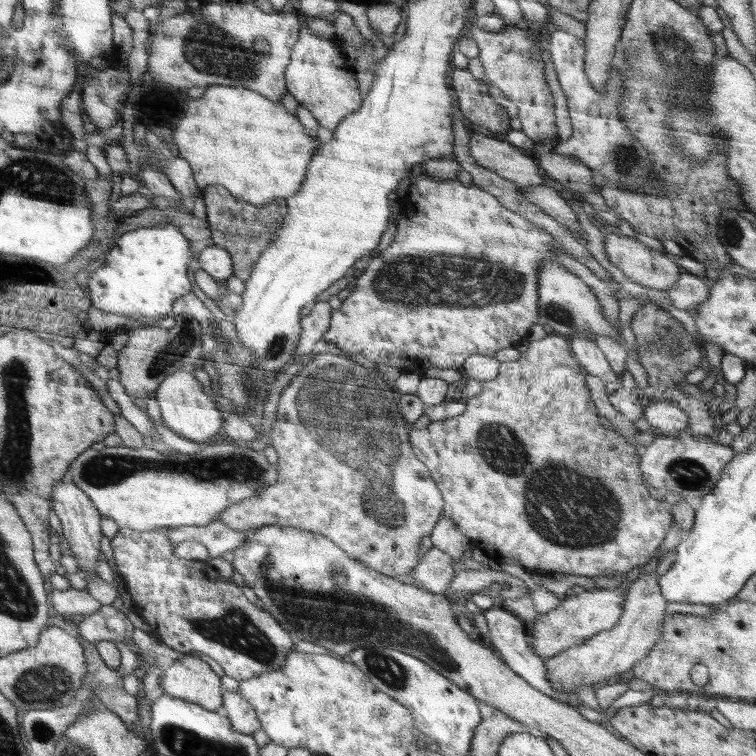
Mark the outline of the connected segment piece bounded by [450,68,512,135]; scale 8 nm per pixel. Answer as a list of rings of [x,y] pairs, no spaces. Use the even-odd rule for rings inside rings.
[[[456,68],[450,80],[456,105],[469,124],[479,125],[486,133],[507,135],[510,132],[511,118],[490,97],[485,79],[476,79],[467,68]]]

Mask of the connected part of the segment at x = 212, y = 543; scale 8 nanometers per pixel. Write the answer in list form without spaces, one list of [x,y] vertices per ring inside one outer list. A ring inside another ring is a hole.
[[[219,520],[207,525],[182,525],[166,527],[166,538],[175,545],[185,540],[195,540],[203,544],[210,558],[220,557],[223,552],[239,547],[247,539],[247,530],[234,530]]]

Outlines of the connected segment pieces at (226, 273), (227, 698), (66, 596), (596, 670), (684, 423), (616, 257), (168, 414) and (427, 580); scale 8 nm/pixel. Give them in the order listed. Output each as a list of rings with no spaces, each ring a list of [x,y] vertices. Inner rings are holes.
[[[218,245],[201,246],[196,259],[196,267],[221,283],[230,278],[234,270],[230,253]]]
[[[224,690],[223,704],[228,711],[233,729],[242,734],[252,735],[261,729],[255,708],[238,691]]]
[[[51,588],[52,606],[61,614],[69,617],[76,614],[91,615],[101,609],[103,605],[98,599],[94,598],[87,589],[77,590],[58,590]]]
[[[656,571],[641,573],[625,596],[623,613],[614,628],[598,632],[580,646],[567,648],[546,662],[546,678],[556,692],[574,694],[579,686],[606,682],[622,674],[642,660],[660,638],[661,624],[666,618],[668,601],[662,596]]]
[[[651,400],[644,415],[658,435],[677,436],[688,431],[689,421],[685,412],[666,400]]]
[[[615,233],[605,234],[604,248],[608,260],[616,268],[620,268],[625,276],[629,278],[628,280],[635,283],[637,290],[647,289],[653,292],[668,290],[676,284],[681,275],[680,268],[678,268],[674,258],[668,254],[660,253],[658,249],[646,247],[644,243],[634,237]]]
[[[176,372],[166,376],[155,393],[163,425],[168,429],[184,439],[190,439],[201,445],[216,439],[216,434],[223,424],[221,412],[216,409],[212,399],[203,392],[201,383],[193,373]]]
[[[432,547],[427,552],[427,556],[420,559],[411,570],[409,576],[412,576],[416,582],[420,582],[429,593],[443,594],[456,574],[451,565],[453,562],[454,559],[449,554]]]

